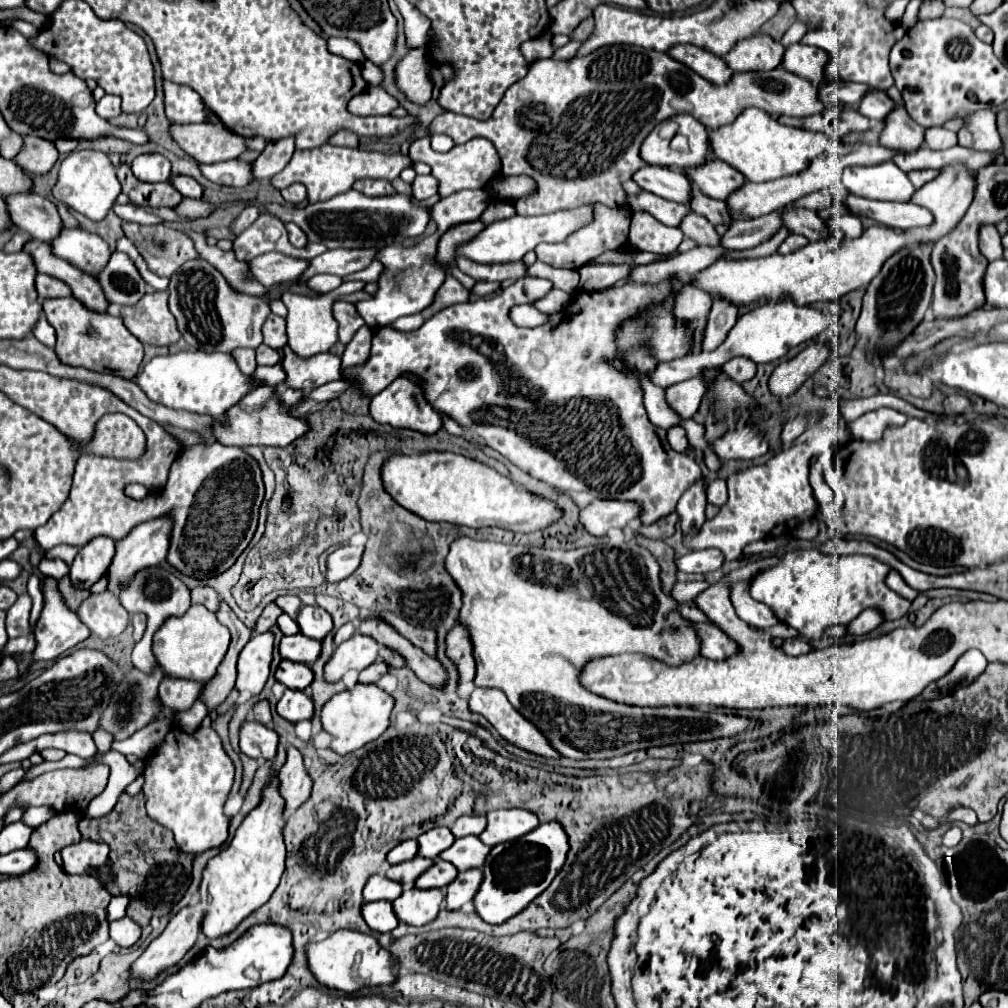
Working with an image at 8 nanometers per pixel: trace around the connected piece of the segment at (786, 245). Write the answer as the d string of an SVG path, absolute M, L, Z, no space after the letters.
M792 233L792 235L788 235L788 237L784 239L784 243L778 247L778 253L788 255L788 253L792 253L792 251L804 247L804 245L808 245L808 239L802 237L802 235L794 235L794 233Z

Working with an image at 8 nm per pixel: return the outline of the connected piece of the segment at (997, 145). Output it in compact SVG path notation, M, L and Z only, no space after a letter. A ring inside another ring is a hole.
M990 109L978 111L968 117L968 127L960 129L962 147L970 147L976 151L998 153L1002 149L1002 141L996 129L996 113Z

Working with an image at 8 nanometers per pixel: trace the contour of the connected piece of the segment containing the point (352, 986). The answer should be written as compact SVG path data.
M340 929L332 933L328 939L320 943L312 943L306 947L308 953L308 963L316 979L330 987L338 989L344 993L354 993L364 987L380 987L380 985L394 985L398 979L396 967L396 957L380 947L376 937L360 933L360 931L350 931L350 929Z

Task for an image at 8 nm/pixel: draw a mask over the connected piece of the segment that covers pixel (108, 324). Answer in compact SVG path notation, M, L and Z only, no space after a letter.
M46 299L44 313L48 323L56 329L56 355L70 367L84 367L90 371L110 371L124 379L134 379L142 363L142 343L124 327L122 317L110 313L94 313L86 309L78 299Z

